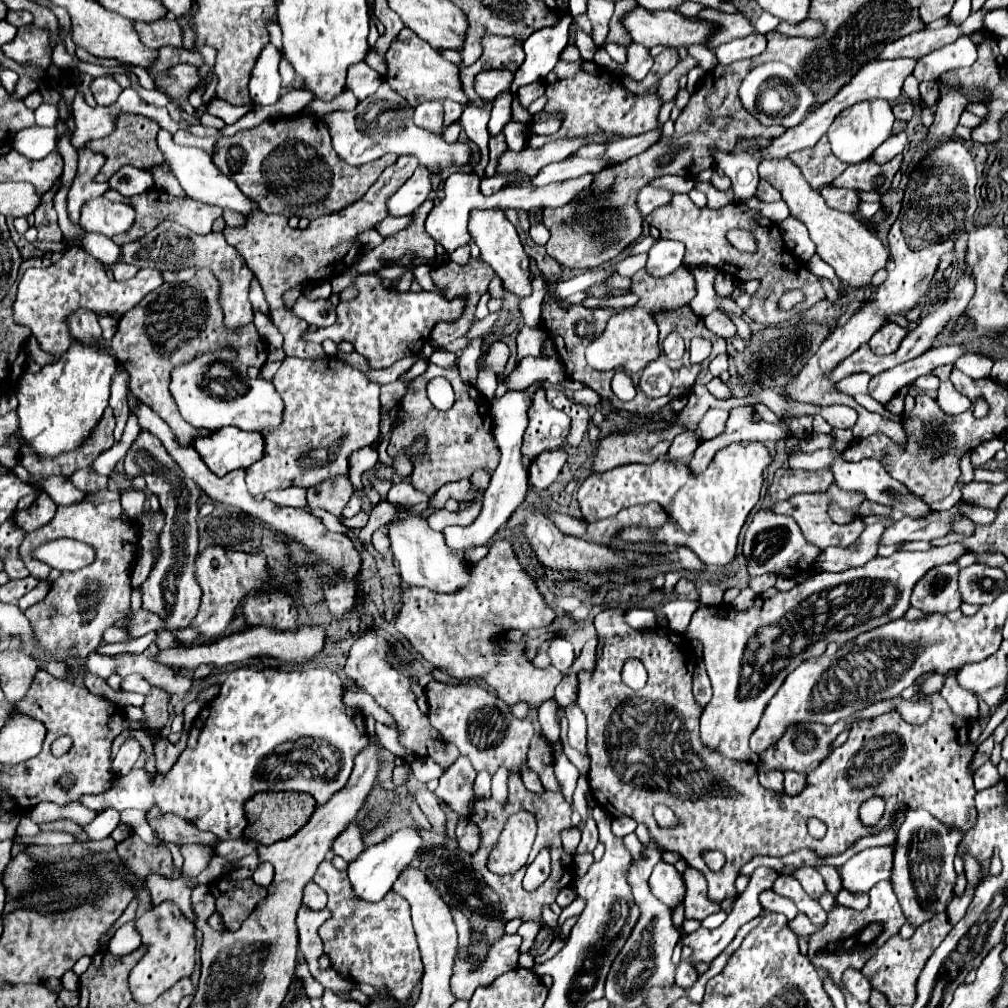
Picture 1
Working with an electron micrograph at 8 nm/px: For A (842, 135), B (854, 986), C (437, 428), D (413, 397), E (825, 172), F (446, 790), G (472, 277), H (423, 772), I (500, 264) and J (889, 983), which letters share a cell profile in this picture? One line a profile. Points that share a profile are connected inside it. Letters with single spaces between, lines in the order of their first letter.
A
B
C D
E
F
G
H
I
J

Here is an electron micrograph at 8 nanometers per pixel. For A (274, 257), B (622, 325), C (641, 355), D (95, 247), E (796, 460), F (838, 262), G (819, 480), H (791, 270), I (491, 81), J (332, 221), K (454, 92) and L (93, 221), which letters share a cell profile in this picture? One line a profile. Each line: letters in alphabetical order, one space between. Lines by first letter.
A J
B C
D
E
F
G
H
I
K
L

